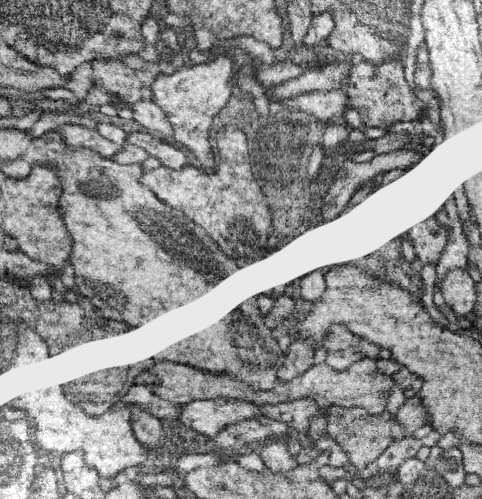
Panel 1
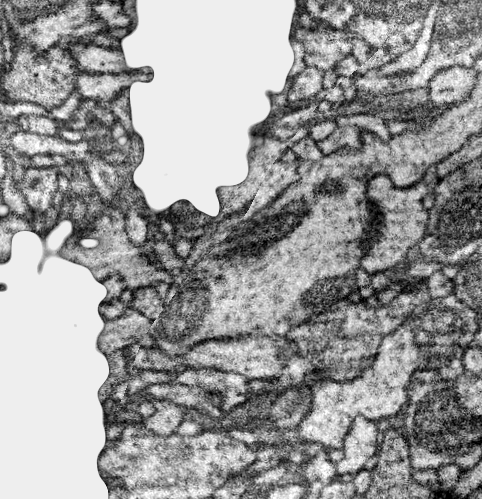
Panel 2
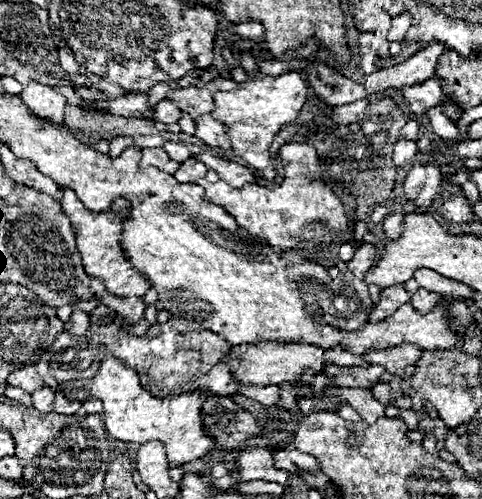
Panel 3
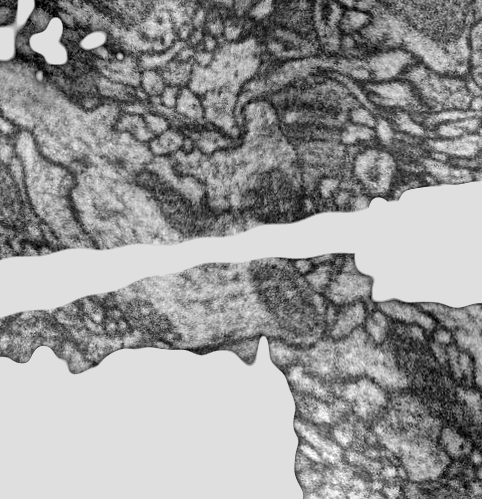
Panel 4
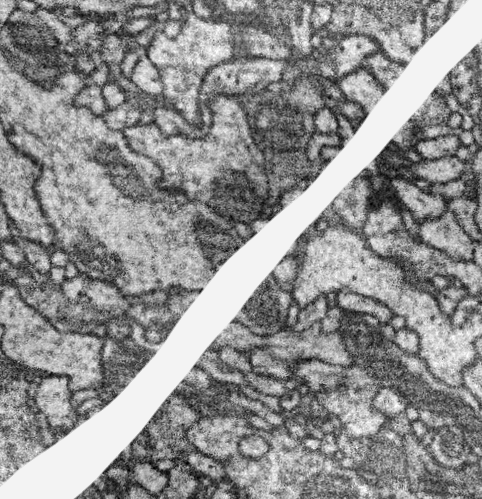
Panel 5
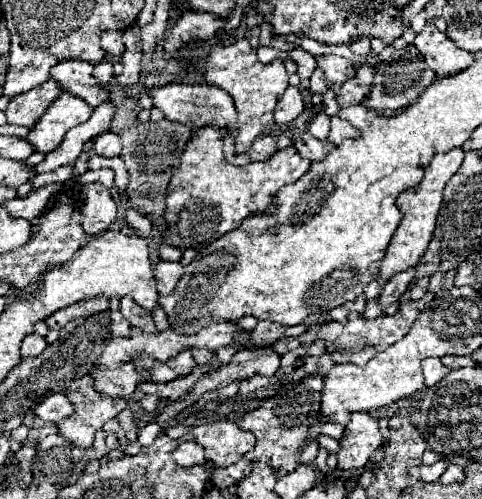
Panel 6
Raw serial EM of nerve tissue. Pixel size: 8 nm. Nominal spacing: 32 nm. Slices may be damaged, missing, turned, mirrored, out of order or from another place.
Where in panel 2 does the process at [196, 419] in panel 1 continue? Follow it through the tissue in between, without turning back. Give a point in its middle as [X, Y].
[233, 390]

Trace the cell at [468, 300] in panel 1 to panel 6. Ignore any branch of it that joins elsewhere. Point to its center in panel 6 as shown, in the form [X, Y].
[3, 235]

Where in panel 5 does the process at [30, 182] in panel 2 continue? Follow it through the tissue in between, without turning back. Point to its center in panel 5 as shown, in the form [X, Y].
[426, 207]

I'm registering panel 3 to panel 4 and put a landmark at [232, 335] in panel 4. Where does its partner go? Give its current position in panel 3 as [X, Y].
[275, 331]

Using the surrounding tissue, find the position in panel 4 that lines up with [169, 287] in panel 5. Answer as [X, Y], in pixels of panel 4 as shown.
[225, 336]

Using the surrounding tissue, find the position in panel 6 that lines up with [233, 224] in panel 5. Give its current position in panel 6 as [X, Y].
[195, 252]

